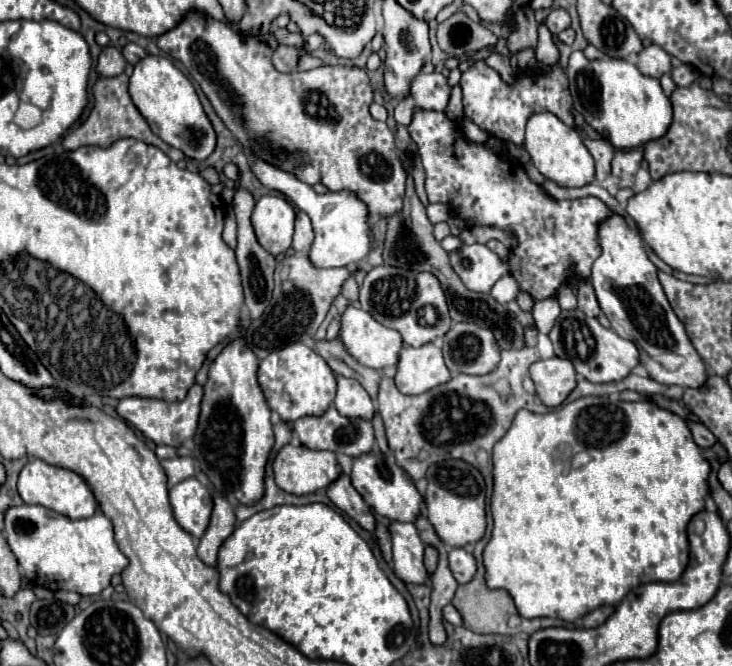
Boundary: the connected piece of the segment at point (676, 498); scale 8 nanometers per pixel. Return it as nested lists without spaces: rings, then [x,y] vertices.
[[[581,397],[559,411],[551,413],[531,413],[521,409],[511,429],[505,437],[493,447],[493,499],[491,499],[491,515],[493,515],[493,537],[485,547],[485,579],[491,589],[507,589],[515,601],[515,607],[521,617],[559,617],[565,621],[575,621],[583,617],[587,611],[593,611],[601,605],[617,605],[631,589],[645,581],[677,581],[689,561],[689,541],[687,541],[687,523],[693,515],[705,509],[705,499],[711,495],[709,489],[709,473],[711,463],[703,457],[703,449],[691,439],[691,431],[687,431],[687,423],[683,417],[673,411],[663,411],[659,405],[651,401],[609,401],[609,397]]]

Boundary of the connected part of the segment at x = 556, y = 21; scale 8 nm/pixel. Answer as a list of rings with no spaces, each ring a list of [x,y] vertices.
[[[551,9],[551,13],[545,19],[545,25],[549,27],[549,31],[553,35],[557,35],[557,33],[565,31],[571,25],[571,17],[569,17],[569,13],[565,9]]]

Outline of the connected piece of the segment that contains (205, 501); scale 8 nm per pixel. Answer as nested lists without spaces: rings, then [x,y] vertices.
[[[195,477],[185,479],[169,489],[169,501],[177,523],[193,537],[201,537],[213,511],[213,499],[207,487]]]

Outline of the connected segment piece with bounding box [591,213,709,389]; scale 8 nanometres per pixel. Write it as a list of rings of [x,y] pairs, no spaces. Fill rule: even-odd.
[[[613,213],[599,223],[597,239],[599,239],[601,255],[593,263],[591,283],[593,283],[595,295],[597,295],[597,301],[601,305],[601,311],[611,321],[611,327],[615,329],[615,333],[621,335],[623,339],[633,339],[633,343],[641,351],[641,365],[649,371],[649,377],[655,379],[657,383],[691,387],[691,389],[703,387],[703,383],[707,383],[707,379],[709,379],[705,363],[697,355],[695,347],[691,345],[691,341],[685,333],[683,323],[677,319],[677,315],[673,313],[673,309],[671,309],[671,305],[669,305],[669,301],[663,293],[663,287],[661,287],[659,277],[657,277],[657,267],[649,259],[649,251],[647,251],[647,245],[643,241],[639,229],[629,225],[625,217]]]

